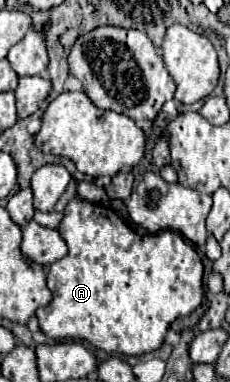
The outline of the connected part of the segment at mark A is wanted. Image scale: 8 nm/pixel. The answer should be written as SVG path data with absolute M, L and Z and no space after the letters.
M81 199L71 201L65 207L65 217L63 217L63 221L59 225L59 231L61 231L63 239L67 241L69 253L63 259L57 259L57 261L53 261L53 265L49 265L49 269L47 269L47 287L51 289L53 299L51 299L49 305L37 309L37 319L39 319L41 331L47 337L51 337L51 339L83 339L83 341L89 341L93 347L103 349L107 353L143 355L143 353L151 353L151 351L155 351L155 349L159 349L163 345L167 329L177 317L189 315L191 311L195 311L201 305L201 301L203 301L203 263L201 263L201 257L197 255L197 251L193 249L193 245L185 237L181 237L181 233L167 229L167 231L161 231L161 233L155 233L155 235L151 235L151 233L139 235L127 223L123 223L121 217L111 207L87 203L87 201L81 201Z

